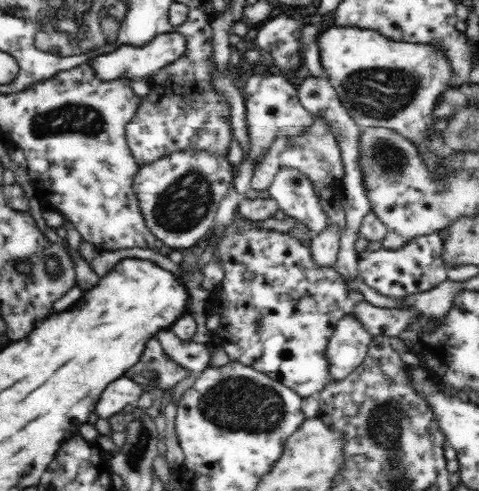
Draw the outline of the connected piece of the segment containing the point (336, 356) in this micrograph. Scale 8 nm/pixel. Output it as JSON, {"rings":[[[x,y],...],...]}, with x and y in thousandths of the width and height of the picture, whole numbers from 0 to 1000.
{"rings":[[[735,635],[718,640],[683,703],[687,774],[712,774],[737,758],[760,735],[777,688]]]}

